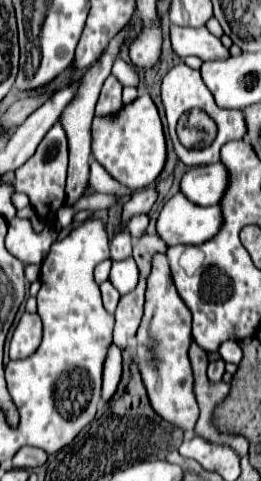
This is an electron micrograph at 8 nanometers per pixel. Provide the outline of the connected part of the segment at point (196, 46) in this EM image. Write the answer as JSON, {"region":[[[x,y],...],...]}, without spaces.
{"region":[[[170,26],[170,42],[174,54],[184,60],[186,56],[198,56],[202,60],[220,60],[228,58],[228,48],[222,46],[220,38],[208,32],[208,28],[182,28],[182,26]]]}

